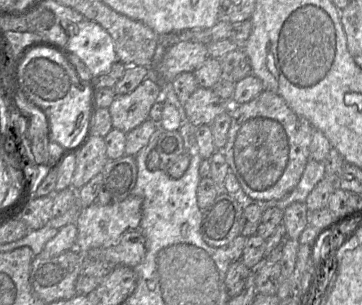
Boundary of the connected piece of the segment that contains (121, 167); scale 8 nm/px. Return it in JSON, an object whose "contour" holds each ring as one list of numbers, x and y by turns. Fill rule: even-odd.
{"contour":[[124,155,118,159,108,159,102,168,102,185,95,203,110,205,131,195,137,179,135,156]]}

